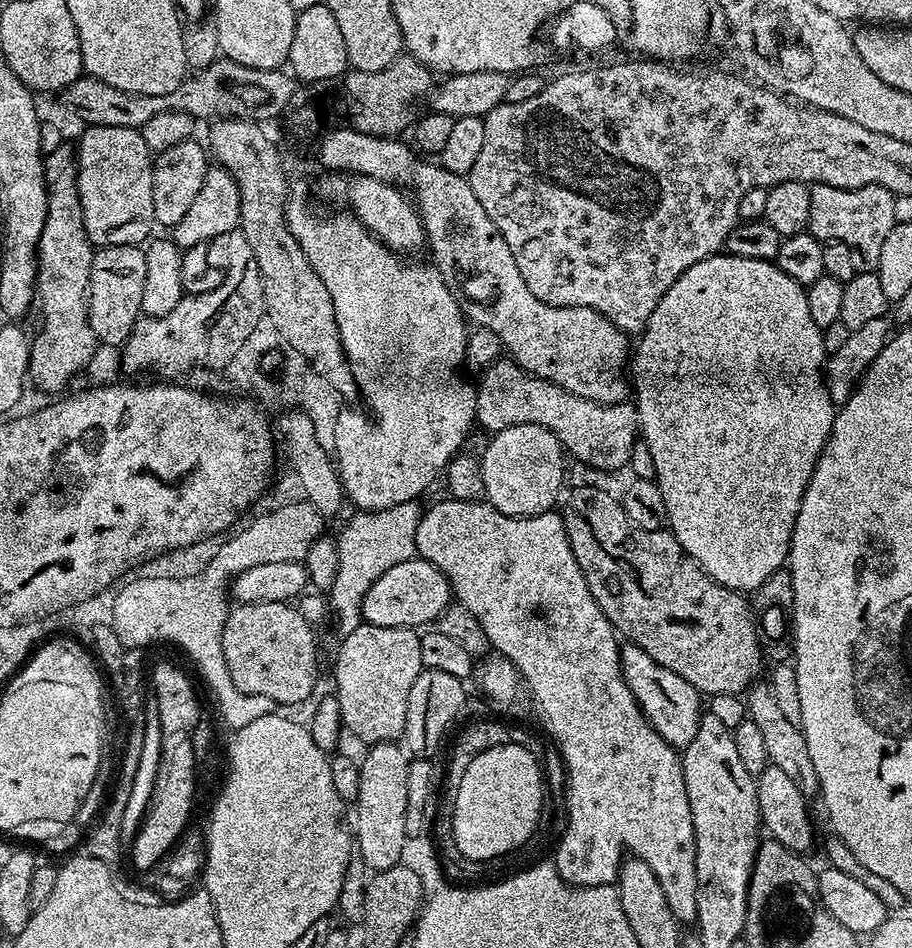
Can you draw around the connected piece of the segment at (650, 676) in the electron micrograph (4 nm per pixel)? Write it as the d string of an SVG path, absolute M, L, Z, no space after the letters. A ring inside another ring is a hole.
M625 643L621 647L620 665L634 698L644 712L644 717L650 721L654 730L658 730L658 734L662 734L667 744L674 749L683 750L687 744L694 742L694 734L698 734L702 715L700 691L690 686L686 678L678 678L674 670L658 666L658 662L654 662L654 658L650 658L650 654L646 654L646 650L636 644Z

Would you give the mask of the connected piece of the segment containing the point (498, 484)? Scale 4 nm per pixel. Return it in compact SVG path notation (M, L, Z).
M534 423L516 424L495 433L480 461L485 499L502 514L512 517L536 516L549 511L564 480L563 445L552 431Z

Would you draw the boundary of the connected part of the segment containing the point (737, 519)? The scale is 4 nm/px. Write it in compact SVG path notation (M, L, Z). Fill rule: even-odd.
M727 254L708 256L702 262L694 262L686 274L662 294L650 322L639 333L640 345L635 345L630 356L630 376L634 381L634 403L638 417L638 432L642 443L654 457L656 485L662 490L662 499L666 502L668 528L673 536L722 586L734 588L741 594L760 589L763 583L776 571L785 567L788 548L792 545L794 522L806 494L806 486L816 469L818 458L830 438L832 423L838 408L833 404L828 387L824 385L824 333L810 318L810 306L806 302L805 285L794 282L790 274L782 274L776 263L770 260L738 258Z

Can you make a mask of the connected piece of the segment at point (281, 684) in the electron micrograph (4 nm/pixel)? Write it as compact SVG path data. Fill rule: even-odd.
M244 606L229 611L222 630L222 649L234 685L245 694L272 698L277 705L302 702L311 694L318 677L316 636L312 632L313 625L288 606L279 610Z

